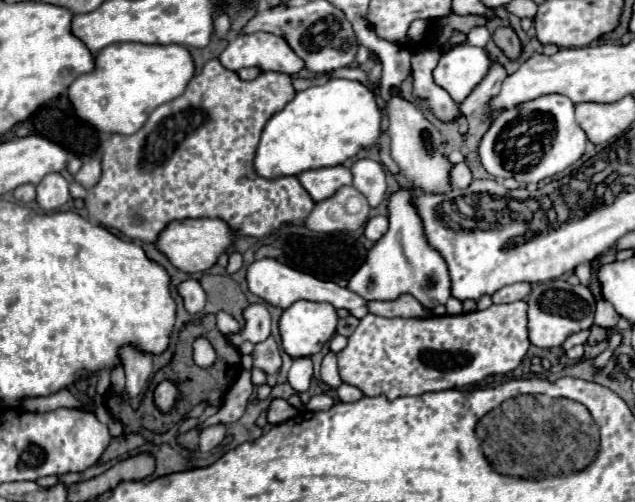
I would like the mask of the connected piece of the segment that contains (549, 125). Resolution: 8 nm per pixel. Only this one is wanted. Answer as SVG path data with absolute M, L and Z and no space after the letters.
M542 95L534 101L518 105L516 109L506 109L504 113L498 113L496 119L492 121L490 129L482 137L478 153L480 153L480 161L482 161L484 169L492 177L496 177L496 179L514 177L516 181L526 185L526 183L538 183L542 179L554 177L554 175L562 173L564 169L568 169L570 165L574 165L584 155L586 141L588 141L586 133L574 119L574 103L564 95Z

